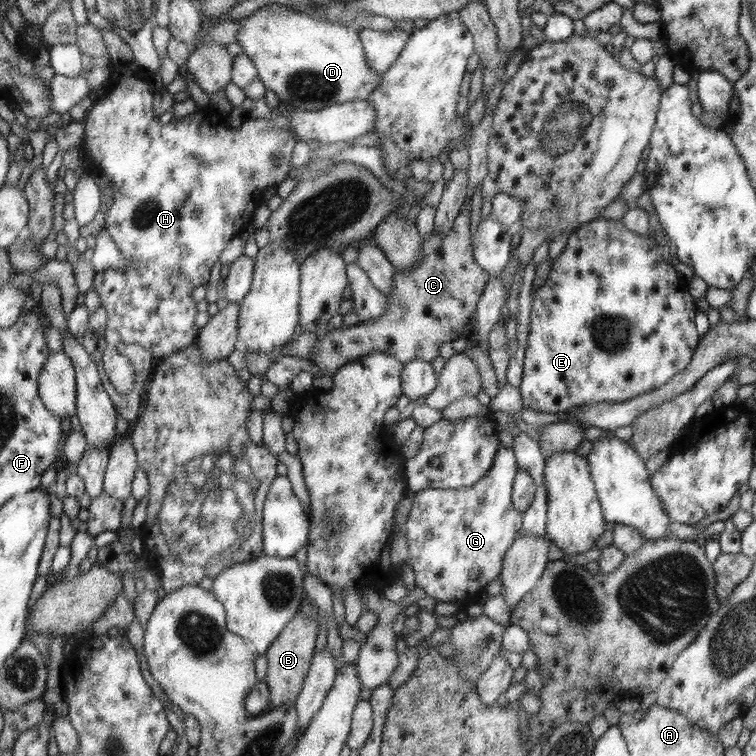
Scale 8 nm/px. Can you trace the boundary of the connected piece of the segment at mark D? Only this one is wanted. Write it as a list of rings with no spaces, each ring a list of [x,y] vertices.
[[[278,3],[258,8],[251,15],[237,20],[239,24],[238,43],[246,56],[254,61],[258,76],[268,91],[276,93],[282,102],[293,108],[304,110],[320,110],[333,103],[345,103],[354,99],[364,100],[377,90],[381,82],[381,74],[373,72],[372,65],[365,56],[361,34],[354,27],[332,24],[325,18],[316,19],[309,14],[287,9]]]

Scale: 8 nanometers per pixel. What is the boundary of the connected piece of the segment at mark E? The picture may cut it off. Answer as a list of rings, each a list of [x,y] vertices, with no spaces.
[[[598,217],[598,220],[591,220],[588,224],[580,225],[572,233],[566,242],[563,252],[552,259],[549,276],[536,291],[531,305],[531,318],[529,320],[529,335],[525,357],[523,360],[523,378],[520,384],[521,397],[525,407],[541,412],[566,412],[573,407],[581,407],[596,403],[618,403],[644,395],[646,392],[665,387],[675,375],[681,374],[692,362],[696,354],[696,346],[701,340],[694,326],[696,316],[696,304],[688,292],[688,280],[684,280],[672,266],[672,262],[666,262],[658,252],[660,248],[654,246],[650,250],[650,238],[648,235],[637,234],[633,229],[625,227],[620,220],[607,220]]]

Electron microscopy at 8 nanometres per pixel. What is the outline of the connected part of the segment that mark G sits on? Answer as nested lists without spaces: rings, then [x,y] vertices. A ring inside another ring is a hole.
[[[502,443],[491,470],[471,487],[458,490],[426,489],[412,496],[408,519],[403,525],[409,550],[406,562],[414,568],[415,584],[425,591],[428,602],[437,598],[440,602],[458,603],[465,609],[478,604],[486,585],[499,578],[506,552],[512,547],[524,522],[524,514],[513,504],[513,483],[518,470],[520,466],[513,447]]]

